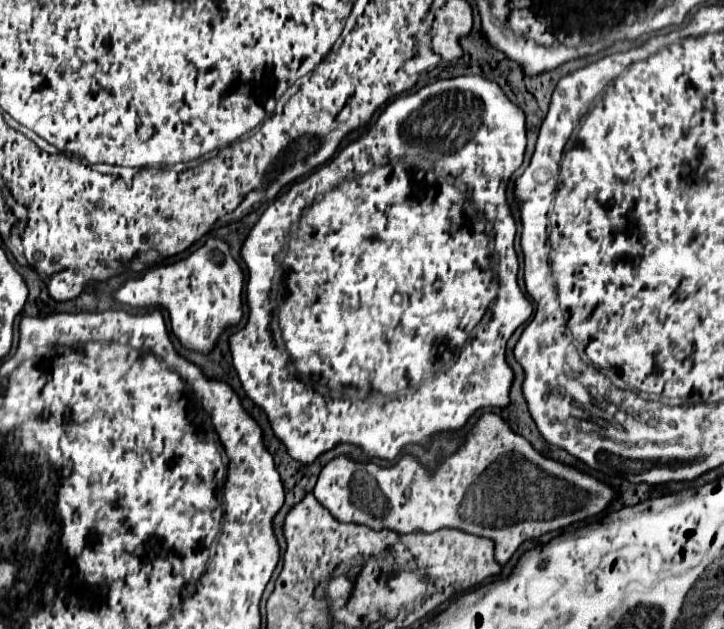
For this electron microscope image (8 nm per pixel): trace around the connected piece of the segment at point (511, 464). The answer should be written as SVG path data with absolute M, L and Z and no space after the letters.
M485 413L477 421L473 431L467 435L467 445L447 457L435 473L429 473L411 455L399 459L391 467L377 467L375 463L357 463L347 457L335 457L321 469L313 495L325 509L329 509L329 513L335 515L339 523L357 523L373 531L389 529L397 535L459 529L477 537L487 537L495 543L495 561L499 565L505 565L523 541L593 517L617 497L613 487L537 453L527 439L515 435L507 421L493 413Z

